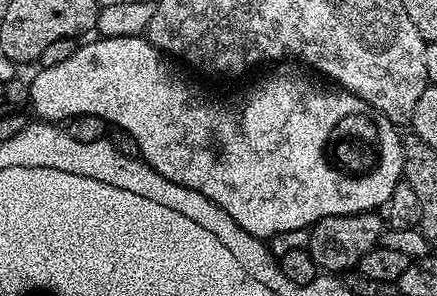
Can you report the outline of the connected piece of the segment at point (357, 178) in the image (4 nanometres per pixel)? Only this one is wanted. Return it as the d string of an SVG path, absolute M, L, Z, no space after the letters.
M121 34L118 38L97 38L86 46L78 45L73 55L67 57L61 64L55 67L40 67L38 74L34 76L33 82L28 83L29 100L28 105L38 119L43 122L54 124L64 123L70 118L80 114L94 114L99 116L110 127L118 126L126 130L133 137L133 142L138 146L140 157L155 168L167 180L175 184L183 184L183 188L195 188L195 192L203 192L207 200L215 200L239 228L251 232L251 236L273 239L279 233L289 233L295 229L308 230L319 220L327 216L347 216L348 214L367 214L380 211L388 207L391 200L391 192L395 192L395 184L403 181L401 169L403 168L403 141L402 135L397 135L398 127L387 116L383 116L371 104L364 102L359 96L355 96L349 90L340 88L329 88L333 90L316 90L318 79L308 73L296 74L293 70L277 70L269 74L261 82L261 87L245 102L242 110L232 114L225 106L212 106L197 90L192 90L181 78L173 78L173 70L168 66L166 55L162 54L156 46L150 44L148 37L132 38L129 34Z

